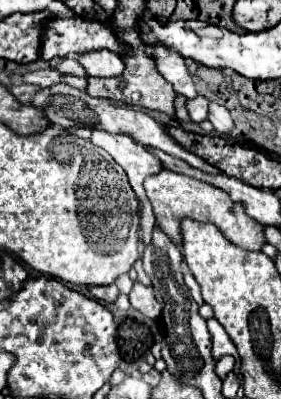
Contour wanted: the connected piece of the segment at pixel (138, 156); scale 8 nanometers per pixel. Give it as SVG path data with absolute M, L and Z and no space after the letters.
M91 128L91 142L103 150L107 150L113 160L125 170L131 188L135 190L137 198L142 205L141 209L141 230L143 230L143 242L147 244L151 240L151 230L153 230L153 208L149 202L143 180L149 174L159 172L163 166L161 162L143 146L137 146L127 134L109 134L99 128Z

